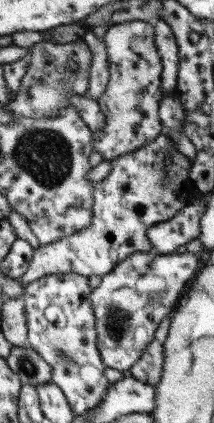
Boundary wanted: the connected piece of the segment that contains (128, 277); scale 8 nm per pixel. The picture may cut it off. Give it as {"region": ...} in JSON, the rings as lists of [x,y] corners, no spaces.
{"region":[[[149,250],[130,254],[113,266],[107,274],[100,275],[100,281],[90,290],[88,299],[95,319],[96,347],[105,367],[127,372],[137,362],[153,340],[159,321],[174,310],[198,270],[197,257],[192,254],[159,254]]]}

